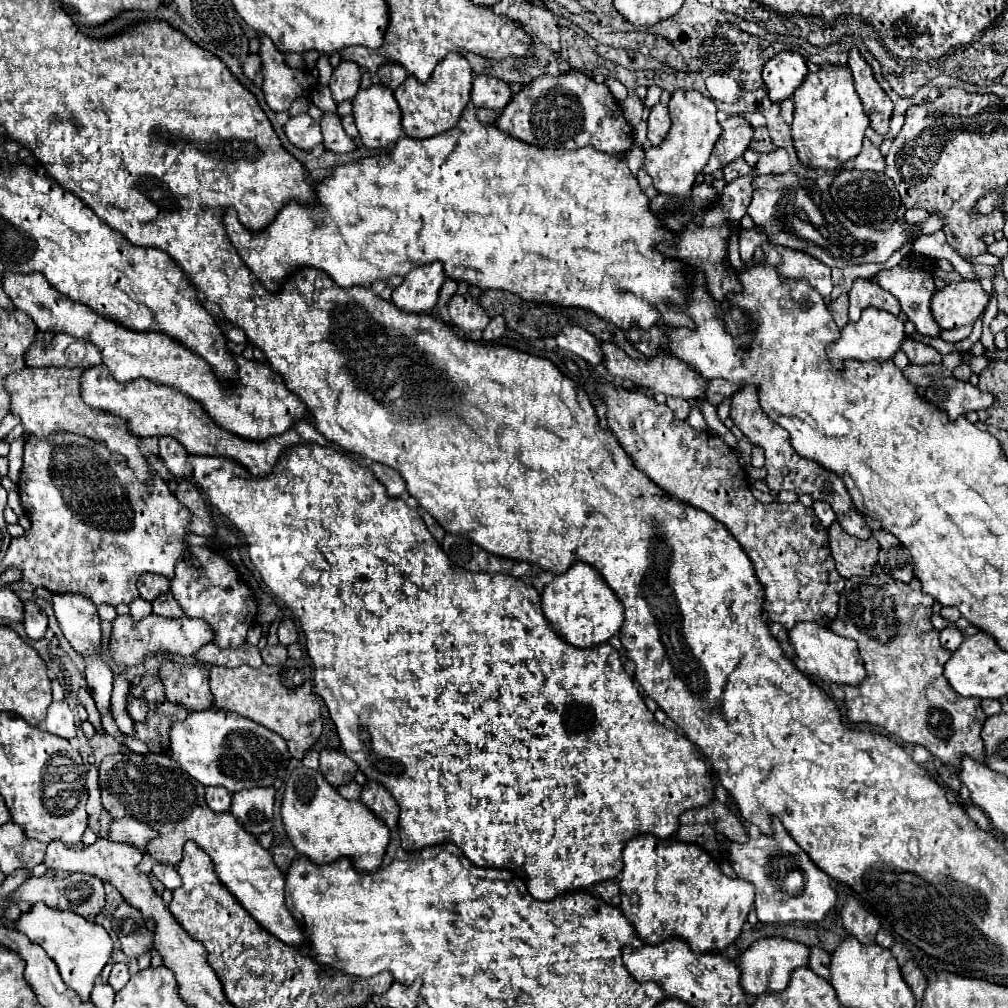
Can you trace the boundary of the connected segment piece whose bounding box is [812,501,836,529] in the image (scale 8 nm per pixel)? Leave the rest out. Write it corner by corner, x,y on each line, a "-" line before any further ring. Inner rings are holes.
814,501
814,513
816,513
816,517
820,519
820,523
828,529
830,525
832,525
832,521
836,519
836,515
834,515
834,511
832,511
832,507
828,505
828,503
824,503
824,501

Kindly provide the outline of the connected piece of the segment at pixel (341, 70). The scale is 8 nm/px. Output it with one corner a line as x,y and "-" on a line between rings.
340,61
340,65
334,69
332,79
330,79
330,89
334,95
334,101
346,101
346,99
354,99
358,89
360,89
360,67
354,61

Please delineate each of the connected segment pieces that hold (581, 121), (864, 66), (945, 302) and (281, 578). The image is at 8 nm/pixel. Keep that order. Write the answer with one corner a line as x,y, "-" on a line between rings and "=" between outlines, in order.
580,71
558,77
542,75
524,85
496,117
494,125
514,139
546,149
580,149
590,145
608,155
624,155
634,143
632,127
608,87
=
854,45
848,51
848,67
854,77
856,93
860,95
860,101
864,105
864,113
870,117
870,127
876,133
886,135
892,117
892,101
878,85
872,67
866,63
866,59
860,55
860,51
=
978,281
948,283
942,291
934,293
930,309
940,329
954,329
972,325
988,305
990,295
978,285
=
298,443
298,445
292,445
288,447
278,463
274,465
274,471
270,475
264,477
254,477
250,475
250,471
246,467
242,467
240,463
236,463
234,459
228,459
228,457
188,457
188,463
192,465
192,475
194,475
194,481
196,485
200,485
200,489
204,491
204,495
208,497
208,501
220,511
220,515
228,517
246,537
246,543
248,543
248,553
250,553
250,559
254,563
254,567
260,571
262,575
262,581
270,587
270,591
274,593
274,597
278,601
282,601
290,611
292,615
296,617
296,621
300,623
300,629
306,637
306,651
314,663
314,691
316,695
320,695
330,711
330,717
336,725
336,731
340,735
340,741
342,741
342,747
344,747
344,753
348,753
348,757
352,757
352,761
356,761
356,765
360,767
360,771
368,777
368,779
374,779
378,781
380,785
384,785
392,797
396,799
398,807
400,807
400,823
398,823
398,831
400,831
400,841
402,841
402,847
408,849
408,851
422,851
426,847
432,847
432,845
438,845
438,843
454,843
462,849
464,857
470,859
476,867
504,867
504,869
512,869
528,887
528,893
534,897
534,899
540,899
540,901
548,901
552,897
558,897
560,893
568,893
568,891
578,891
578,889
590,889
592,883
596,881
606,881
606,879
616,879
620,875
620,869
622,869
622,851
624,851
624,845
636,837
636,835
642,835
642,833
650,833
650,835
656,835
656,837
662,837
662,839
668,839
676,833
678,829
678,817
686,811
686,809
692,809
692,807
702,807
706,805
708,801
714,799
712,795
712,771
708,773
708,767
706,767
706,761
702,759
700,751
696,751
696,747
686,739
686,735
682,735
680,731
676,729
666,729
662,723
658,723
654,719
654,713
648,711
648,707
644,705
644,699
640,697
632,677
626,675
622,663
620,663
620,655
614,647
610,647
608,643
602,643
602,645
596,645
592,649
578,649
578,647
572,647
568,643
564,643
560,639
560,635
556,635
554,627
550,625
548,619
544,619
544,613
542,613
542,603
540,603
540,593
526,585
522,579
510,575
510,573
496,573
496,575
490,575
490,573
468,573
456,565
452,565
452,561
448,561
446,553
440,549
440,545
436,543
436,539
430,535
430,531
426,529
418,509
412,509
404,503
404,499
400,497
388,497
384,485
380,485
380,481
376,481
374,473
370,471
370,467
362,467
352,455
346,455
334,447
322,447
318,443

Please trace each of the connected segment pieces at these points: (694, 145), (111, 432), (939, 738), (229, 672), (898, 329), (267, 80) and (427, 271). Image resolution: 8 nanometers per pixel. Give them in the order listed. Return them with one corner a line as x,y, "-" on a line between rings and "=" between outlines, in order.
678,89
672,93
668,101
672,127
658,147
650,147
646,151
644,167
648,175
652,177
652,185
664,193
664,195
676,195
676,197
690,197
690,189
694,185
696,175
702,171
702,167
708,163
710,153
718,137
722,135
722,127
716,119
716,105
712,99
704,97
698,91
684,91
=
25,367
22,371
10,373
4,381
4,389
10,395
10,413
20,417
26,433
36,437
46,437
54,431
68,431
92,437
94,441
106,441
106,447
112,453
120,453
124,459
128,459
128,465
134,469
136,477
140,477
140,481
146,481
150,465
138,449
138,437
130,435
124,421
120,421
118,417
110,417
110,413
84,405
78,393
80,373
82,369
68,367
=
878,565
870,577
846,579
846,587
840,593
838,615
828,621
828,629
842,637
850,637
858,643
858,651
864,659
866,677
856,687
840,687
844,691
846,719
850,723
872,723
884,727
888,733
902,737
910,745
926,747
942,763
958,767
962,755
970,755
976,761
984,761
984,745
980,739
986,715
980,709
978,697
960,697
948,679
944,677
944,665
952,651
940,643
940,631
932,627
932,599
930,607
924,605
924,593
920,581
914,577
910,583
900,583
888,577
=
288,659
282,665
268,667
262,665
258,669
250,665
240,665
234,669
228,667
210,667
210,691
214,709
238,713
246,719
252,719
266,729
278,733
294,759
302,759
310,745
322,733
320,719
320,703
312,691
312,667
306,661
=
868,307
862,311
860,321
848,323
842,329
840,339
830,347
830,359
836,363
836,367
842,367
844,359
856,359
856,361
888,361
894,357
894,353
900,349
900,343
904,341
904,323
894,317
892,313
882,313
874,307
=
266,35
262,37
260,57
264,73
264,83
262,83
264,99
268,107
276,113
288,111
294,99
312,91
318,83
318,79
310,71
288,67
284,61
284,53
280,53
272,43
272,39
=
440,261
416,267
412,269
412,273
404,277
402,285
392,291
392,301
402,311
410,313
432,311
444,281
446,275
444,275
444,265

